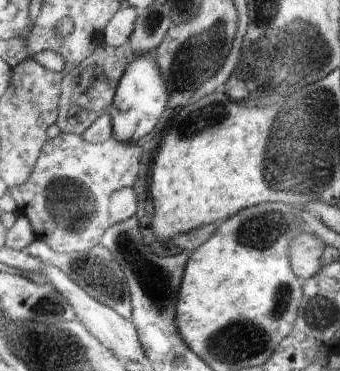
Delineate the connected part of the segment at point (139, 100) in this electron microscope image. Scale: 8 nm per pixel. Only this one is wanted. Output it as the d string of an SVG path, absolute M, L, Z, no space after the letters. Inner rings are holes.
M149 53L134 59L130 57L113 102L107 109L109 116L112 117L112 138L121 143L137 143L139 138L147 137L147 134L157 126L167 102L169 90L165 88L165 80L154 54Z

